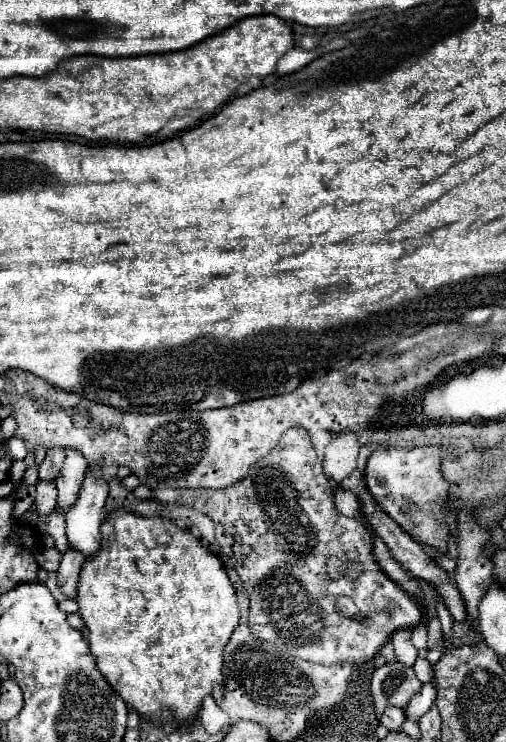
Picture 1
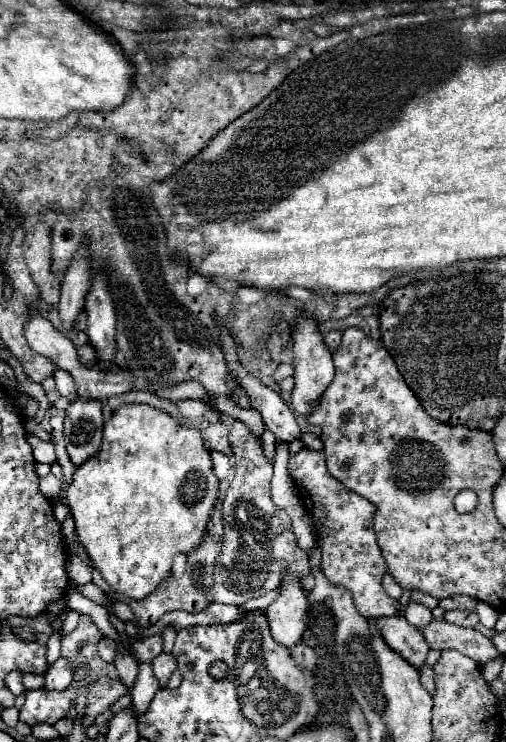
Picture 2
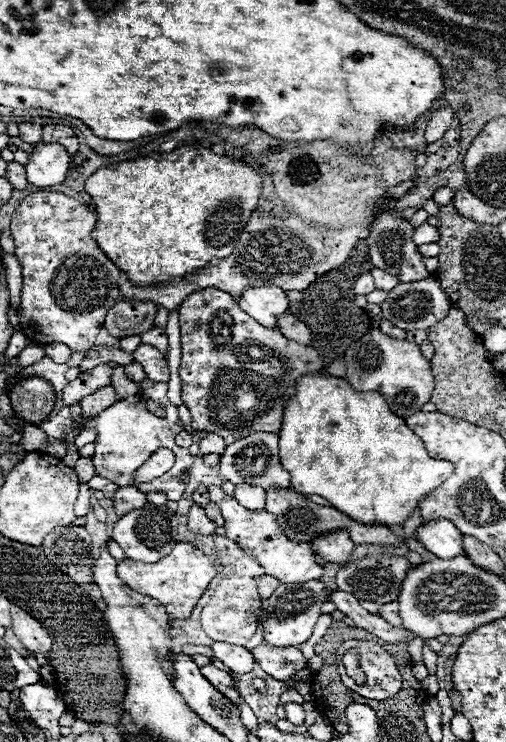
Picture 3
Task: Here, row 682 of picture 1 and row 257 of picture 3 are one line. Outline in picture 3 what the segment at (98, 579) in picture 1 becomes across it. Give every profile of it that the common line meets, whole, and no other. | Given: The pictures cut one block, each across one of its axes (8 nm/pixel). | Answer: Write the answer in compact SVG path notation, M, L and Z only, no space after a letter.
M184 142L172 152L158 152L150 158L138 156L98 168L86 180L86 192L96 202L98 214L98 222L92 232L94 240L106 256L110 256L114 264L128 274L128 280L142 286L168 282L176 276L184 278L188 272L204 268L214 258L230 256L240 232L258 206L260 190L262 178L250 164L218 156L196 142Z

